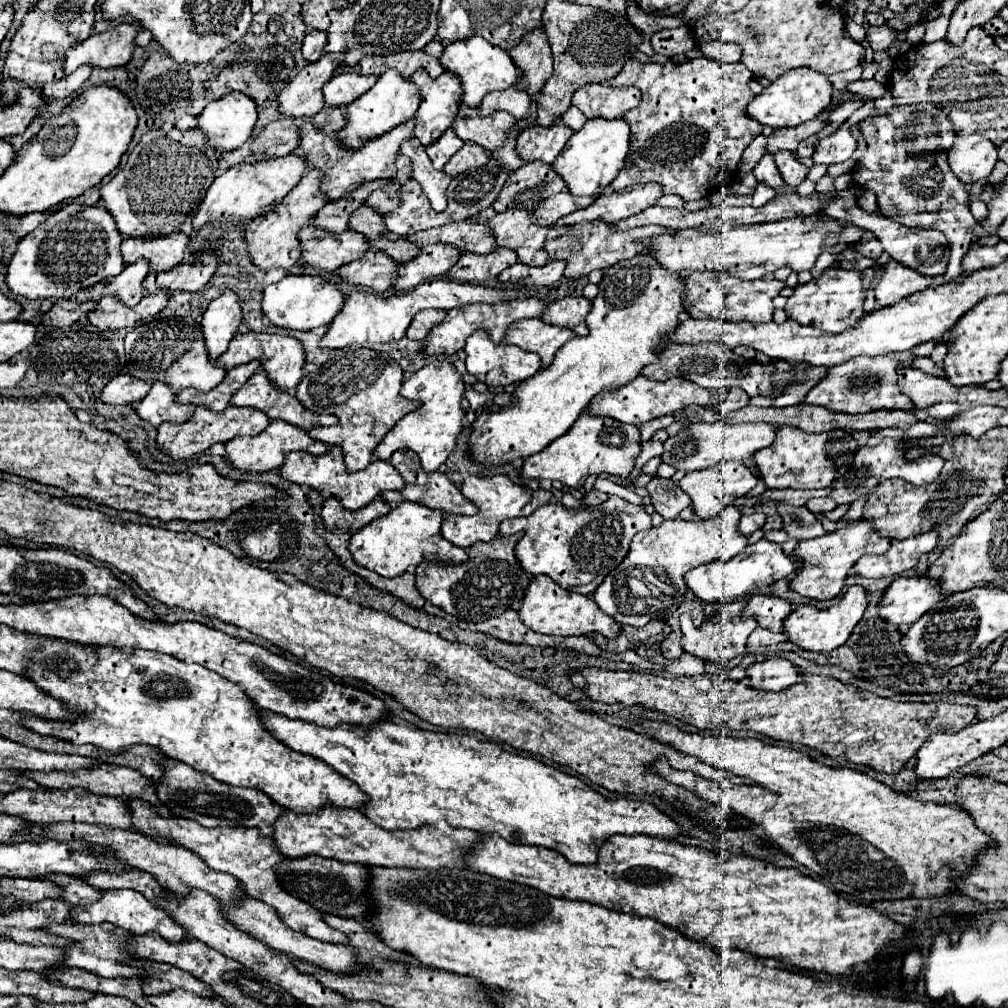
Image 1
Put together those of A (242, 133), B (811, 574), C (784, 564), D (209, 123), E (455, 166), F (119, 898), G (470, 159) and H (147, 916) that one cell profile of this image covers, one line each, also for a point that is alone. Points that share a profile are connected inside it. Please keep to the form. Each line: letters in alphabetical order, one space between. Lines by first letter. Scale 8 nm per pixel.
A D
B
C
E G
F H

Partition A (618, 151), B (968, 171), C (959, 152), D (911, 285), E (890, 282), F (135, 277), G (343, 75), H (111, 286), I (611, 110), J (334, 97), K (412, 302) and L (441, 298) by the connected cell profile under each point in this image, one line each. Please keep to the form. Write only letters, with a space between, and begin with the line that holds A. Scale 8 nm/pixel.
A
B C
D E
F H
G J
I
K L

